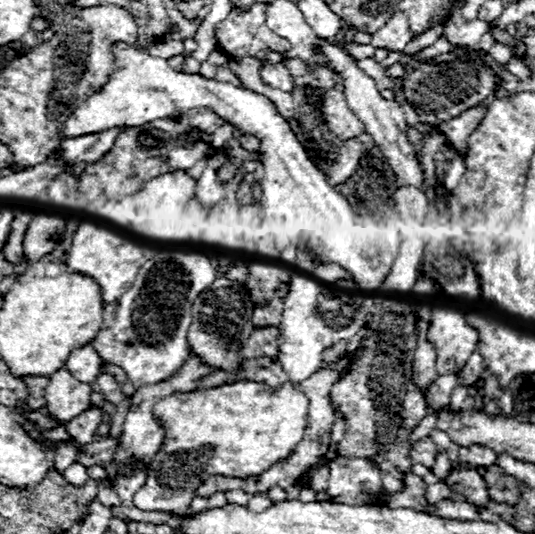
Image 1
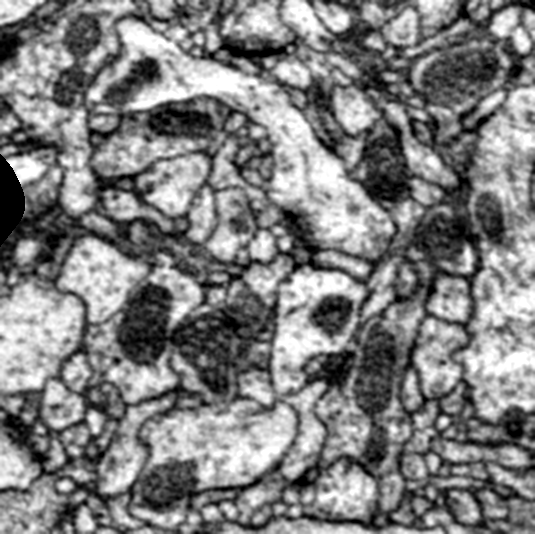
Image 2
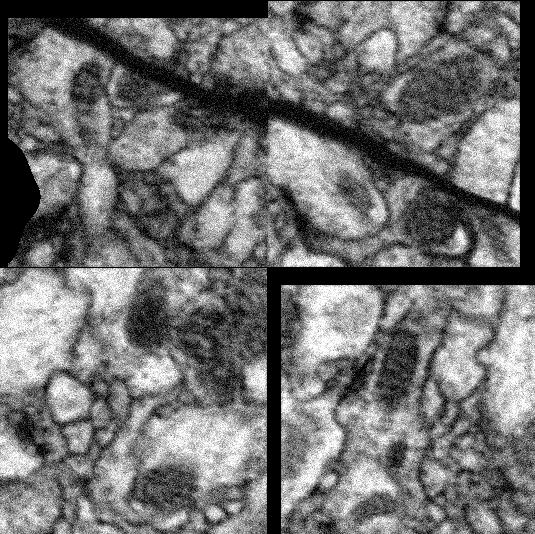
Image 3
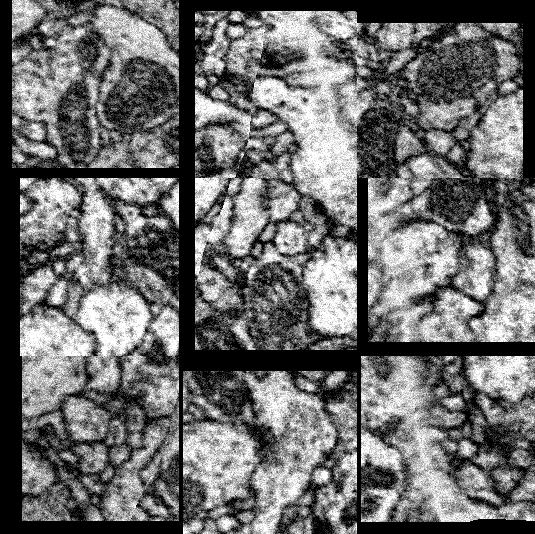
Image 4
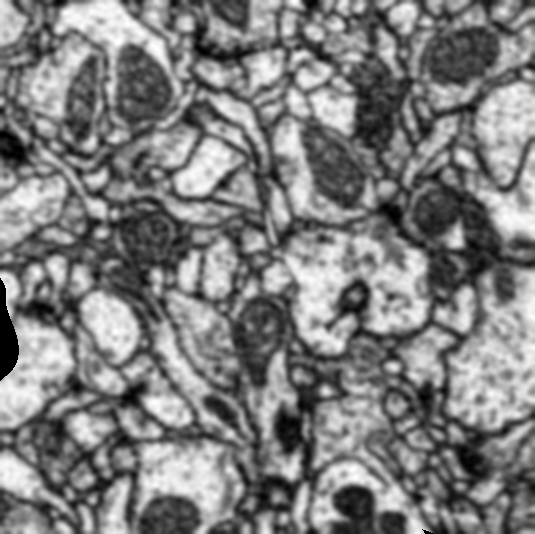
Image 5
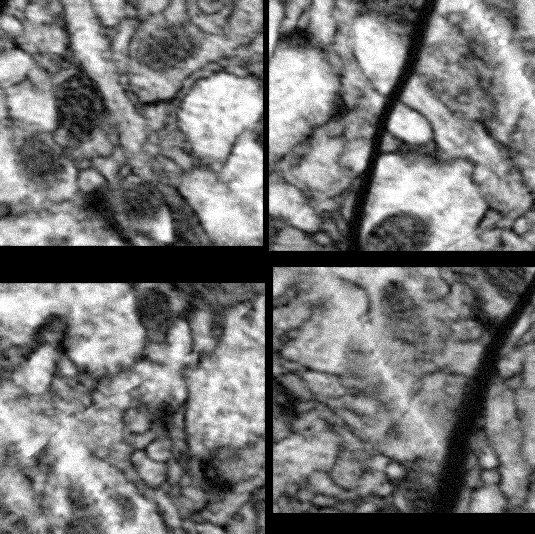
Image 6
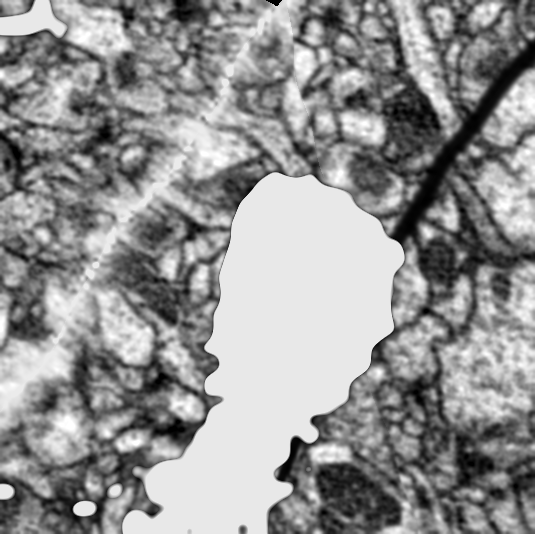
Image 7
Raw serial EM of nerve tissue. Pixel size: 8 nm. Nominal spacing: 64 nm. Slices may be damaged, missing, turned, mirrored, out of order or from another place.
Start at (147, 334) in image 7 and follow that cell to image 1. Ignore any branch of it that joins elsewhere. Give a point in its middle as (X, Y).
(112, 245)

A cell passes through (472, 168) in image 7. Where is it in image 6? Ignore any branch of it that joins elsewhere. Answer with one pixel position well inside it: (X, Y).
(167, 167)

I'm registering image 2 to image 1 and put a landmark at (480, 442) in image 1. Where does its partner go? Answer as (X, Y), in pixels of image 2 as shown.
(469, 458)

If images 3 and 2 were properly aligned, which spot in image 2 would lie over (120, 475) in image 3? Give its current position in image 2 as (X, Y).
(118, 480)

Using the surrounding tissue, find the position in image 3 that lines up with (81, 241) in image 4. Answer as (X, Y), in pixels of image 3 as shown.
(82, 215)

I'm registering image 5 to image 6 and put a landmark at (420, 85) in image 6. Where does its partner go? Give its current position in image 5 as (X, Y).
(191, 373)

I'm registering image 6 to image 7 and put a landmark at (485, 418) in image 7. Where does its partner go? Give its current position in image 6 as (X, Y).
(228, 443)

